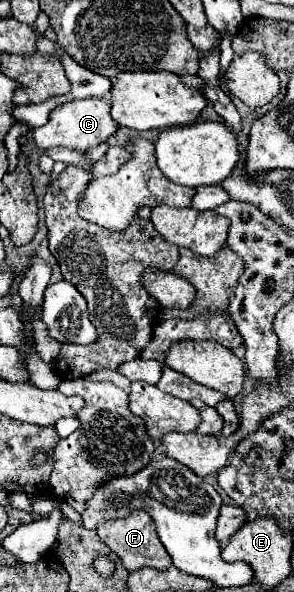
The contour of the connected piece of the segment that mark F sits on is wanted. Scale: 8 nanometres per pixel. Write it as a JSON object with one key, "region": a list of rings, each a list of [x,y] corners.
{"region":[[[135,510],[127,518],[103,522],[103,524],[99,524],[97,534],[99,534],[101,542],[111,546],[111,550],[119,554],[123,566],[129,572],[143,568],[143,566],[151,566],[157,570],[167,570],[171,566],[171,558],[167,556],[167,550],[163,548],[163,544],[159,544],[159,536],[155,532],[155,522],[151,520],[151,516],[147,516],[147,512]]]}

